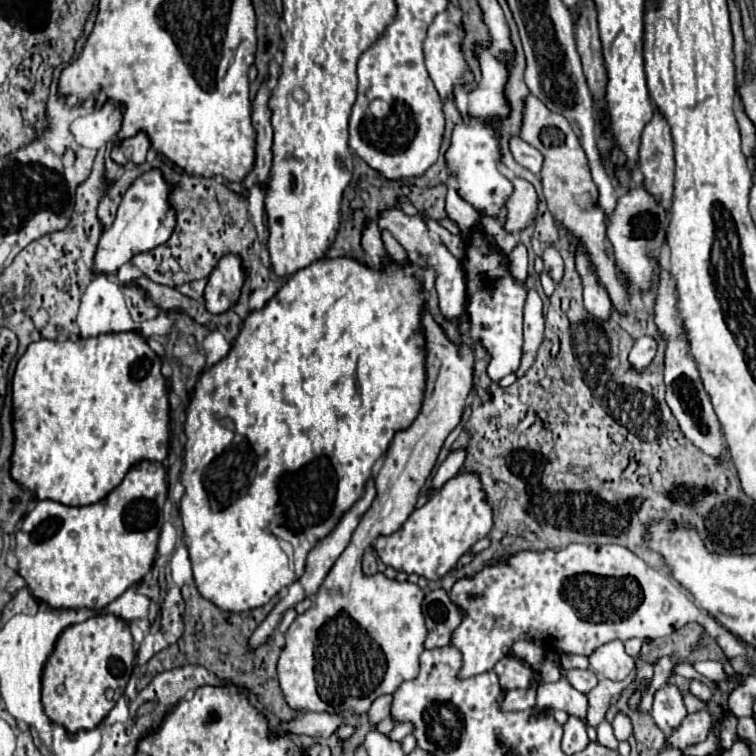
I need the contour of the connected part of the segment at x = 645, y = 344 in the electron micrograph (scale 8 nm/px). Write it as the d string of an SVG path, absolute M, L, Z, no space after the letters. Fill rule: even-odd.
M644 335L644 337L636 339L634 347L630 351L630 363L632 363L632 367L636 367L638 371L642 371L644 367L648 367L650 361L654 359L656 347L658 347L658 343L650 335Z

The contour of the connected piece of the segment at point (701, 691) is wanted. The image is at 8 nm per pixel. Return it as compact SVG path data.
M692 681L692 683L690 683L690 691L692 691L696 697L700 697L704 703L708 703L710 697L712 697L712 691L710 691L706 685L702 685L700 681Z

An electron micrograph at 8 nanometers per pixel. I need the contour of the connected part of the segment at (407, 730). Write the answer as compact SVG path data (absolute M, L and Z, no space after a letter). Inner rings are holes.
M398 723L394 729L392 729L392 733L390 733L390 739L394 739L394 741L402 741L406 735L410 735L414 731L414 725L412 723Z

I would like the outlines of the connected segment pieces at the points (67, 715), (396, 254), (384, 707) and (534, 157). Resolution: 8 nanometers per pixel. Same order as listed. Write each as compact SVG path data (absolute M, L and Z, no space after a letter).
M112 613L94 615L82 623L66 627L56 639L54 651L50 653L42 669L42 705L46 715L64 729L70 729L70 733L76 733L78 729L94 729L122 697L134 667L134 657L136 651L130 627L124 619Z
M383 230L381 236L386 250L393 261L400 264L410 262L406 250L398 243L388 230Z
M382 695L382 697L378 697L378 699L372 703L370 711L368 711L370 723L376 725L376 723L380 723L382 719L386 719L386 717L390 715L390 705L392 705L392 695Z
M514 137L514 139L510 141L510 151L512 151L514 159L516 159L522 167L530 169L532 173L540 173L544 157L542 157L542 153L540 153L538 149L534 149L532 145L526 145L526 141L522 141L520 137Z

